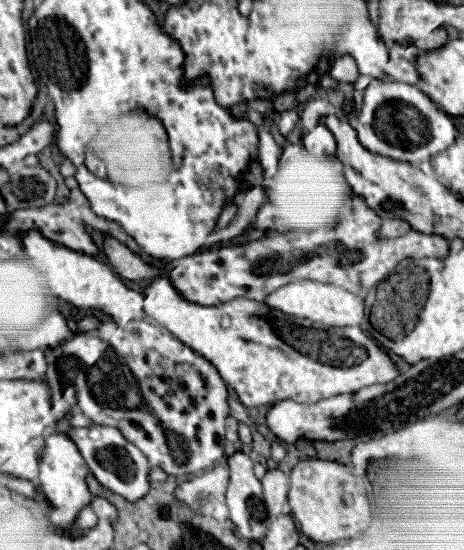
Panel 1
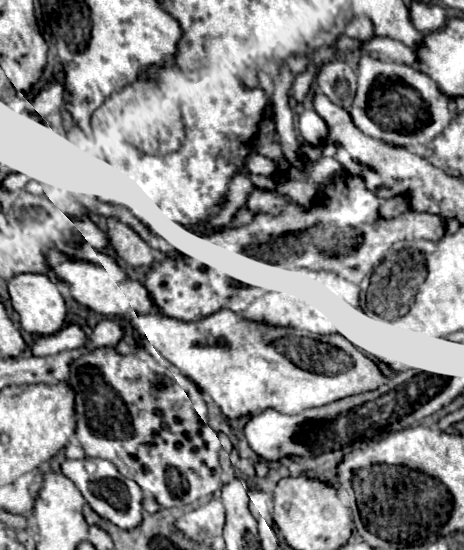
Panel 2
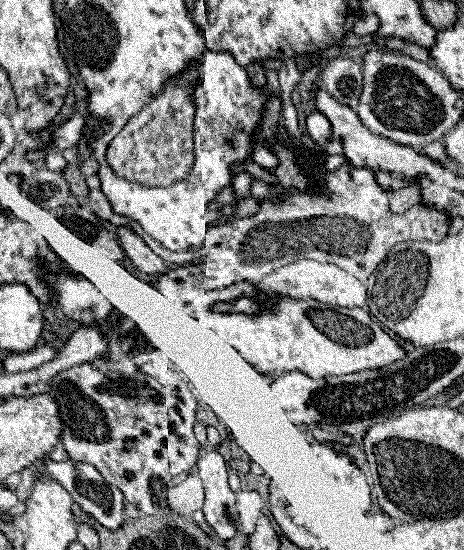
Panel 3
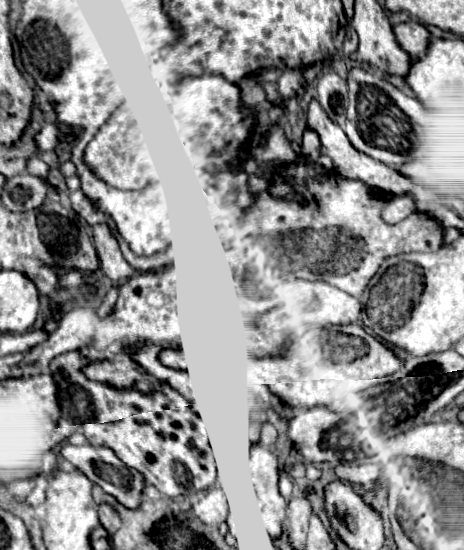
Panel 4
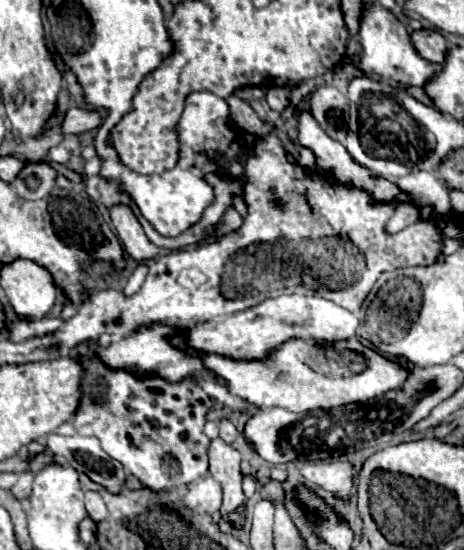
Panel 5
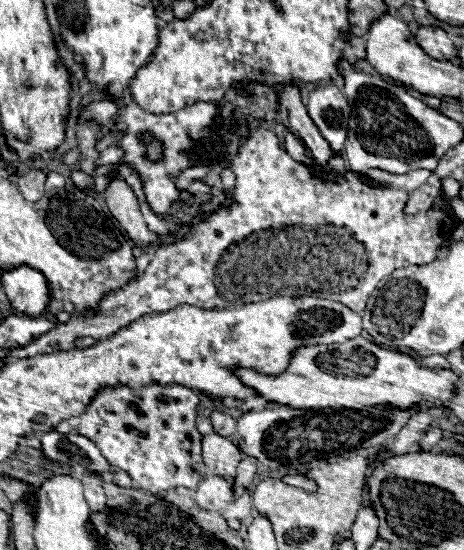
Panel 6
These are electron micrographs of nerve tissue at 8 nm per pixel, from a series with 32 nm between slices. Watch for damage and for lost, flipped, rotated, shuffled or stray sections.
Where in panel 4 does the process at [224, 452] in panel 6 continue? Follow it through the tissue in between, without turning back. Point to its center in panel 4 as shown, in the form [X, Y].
[262, 467]

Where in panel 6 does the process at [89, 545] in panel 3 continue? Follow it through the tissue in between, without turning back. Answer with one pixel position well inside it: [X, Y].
[96, 497]

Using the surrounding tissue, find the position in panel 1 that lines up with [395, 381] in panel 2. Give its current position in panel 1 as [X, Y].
[412, 371]

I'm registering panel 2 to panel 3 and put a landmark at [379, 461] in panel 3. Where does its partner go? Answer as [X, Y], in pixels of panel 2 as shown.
[360, 490]

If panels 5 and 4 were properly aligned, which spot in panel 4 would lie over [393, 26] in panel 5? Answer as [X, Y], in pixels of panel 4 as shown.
[380, 17]

